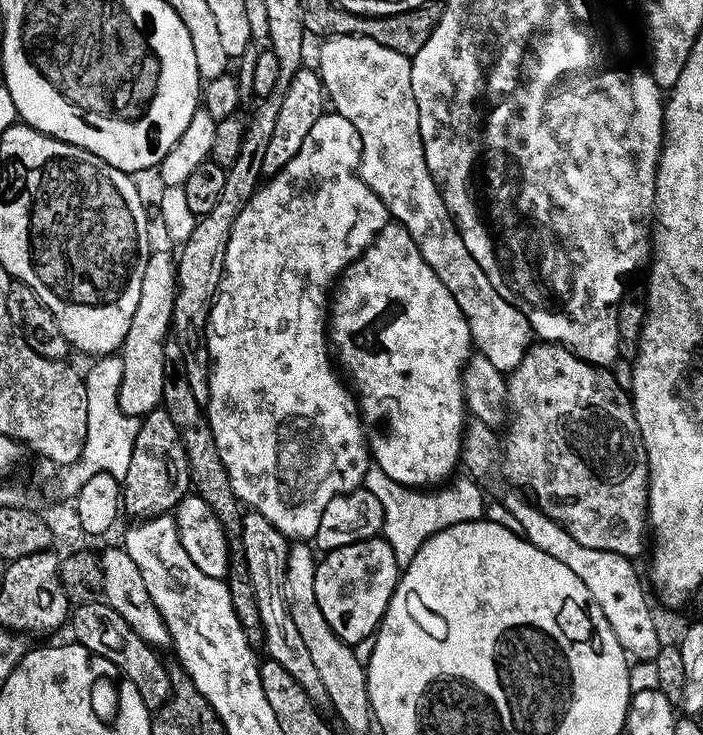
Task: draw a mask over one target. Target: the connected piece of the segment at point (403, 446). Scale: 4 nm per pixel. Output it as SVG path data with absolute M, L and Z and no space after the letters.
M389 222L372 239L372 245L349 268L345 268L340 273L330 293L330 315L326 324L326 331L330 337L331 347L334 349L335 359L346 376L346 371L348 371L349 377L347 376L347 379L358 397L358 411L361 417L369 425L371 425L370 423L376 424L379 420L385 420L388 423L388 429L385 430L384 436L371 437L370 440L370 456L375 467L382 469L390 478L394 478L394 482L404 484L408 488L423 489L425 486L436 486L447 481L456 472L454 471L456 463L460 460L460 439L464 436L464 416L466 420L464 365L468 363L468 357L473 355L474 345L470 326L466 322L458 302L454 302L450 290L446 290L446 286L438 278L438 274L434 274L434 270L426 262L426 258L422 258L410 230L406 230L402 224Z

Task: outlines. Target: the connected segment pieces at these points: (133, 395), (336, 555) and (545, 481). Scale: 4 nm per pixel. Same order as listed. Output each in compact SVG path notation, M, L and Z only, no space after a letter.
M153 251L146 262L146 275L142 277L142 295L134 322L124 339L122 355L124 373L120 383L120 408L128 416L143 418L162 404L164 385L164 343L170 338L172 311L176 302L177 261L168 252Z
M380 536L323 553L314 574L314 598L318 598L318 610L322 610L322 618L330 622L330 630L350 645L373 635L386 614L401 571L394 550Z
M533 343L520 365L506 376L510 415L502 432L502 460L504 456L504 472L508 475L509 482L512 483L509 485L513 489L523 490L527 493L536 507L543 510L551 520L561 524L574 538L578 538L578 542L582 542L582 546L590 546L590 550L610 550L614 554L637 558L636 556L642 555L643 552L645 555L646 541L650 536L648 527L648 459L638 430L638 422L634 418L632 397L626 391L625 385L623 388L608 372L611 371L607 367L588 364L581 356L575 356L563 344Z

